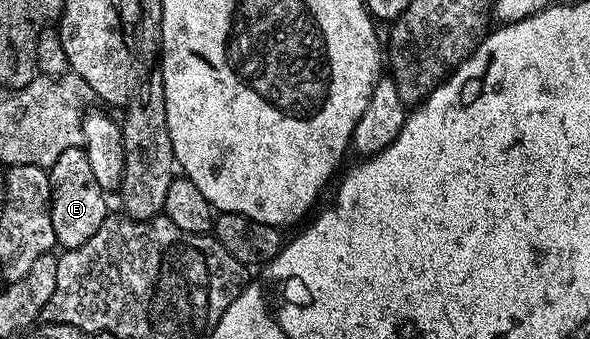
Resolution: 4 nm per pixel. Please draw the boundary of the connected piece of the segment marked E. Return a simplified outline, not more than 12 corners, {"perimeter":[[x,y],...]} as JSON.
{"perimeter":[[83,147],[48,172],[57,245],[77,248],[108,219]]}

